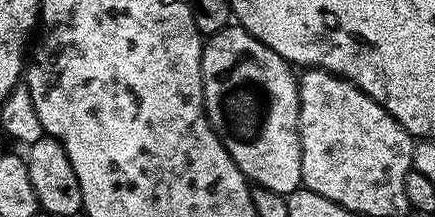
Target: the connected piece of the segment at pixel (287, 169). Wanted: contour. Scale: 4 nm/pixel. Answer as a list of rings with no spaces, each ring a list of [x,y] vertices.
[[[240,25],[225,27],[204,40],[201,49],[201,84],[209,124],[246,179],[286,197],[302,186],[298,82],[294,68],[286,59],[267,49],[267,45],[260,43]]]

